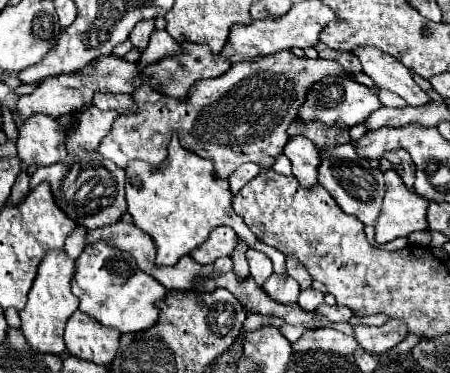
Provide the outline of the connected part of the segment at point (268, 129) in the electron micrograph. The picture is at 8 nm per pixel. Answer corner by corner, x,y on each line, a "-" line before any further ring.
279,51
261,61
241,61
223,77
199,81
187,101
157,93
147,79
135,91
139,111
135,115
119,115
109,135
103,137
97,147
97,153
121,169
127,169
127,163
133,159
157,167
165,161
171,131
175,131
187,151
213,161
219,179
229,179
229,175
247,161
269,169
275,157
283,153
287,141
285,131
297,119
297,109
307,89
325,75
341,77
347,73
333,61
299,59
291,51

